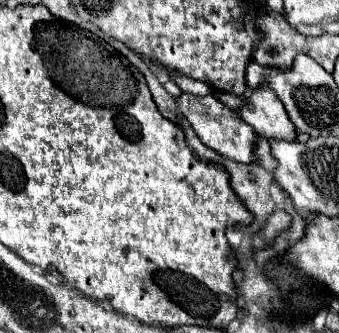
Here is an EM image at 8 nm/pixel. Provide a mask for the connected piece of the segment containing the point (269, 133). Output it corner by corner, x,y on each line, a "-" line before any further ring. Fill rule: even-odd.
262,86
250,98
244,98
240,116
246,124
254,128
260,138
296,140
298,136
292,120
288,120
282,102
268,86

